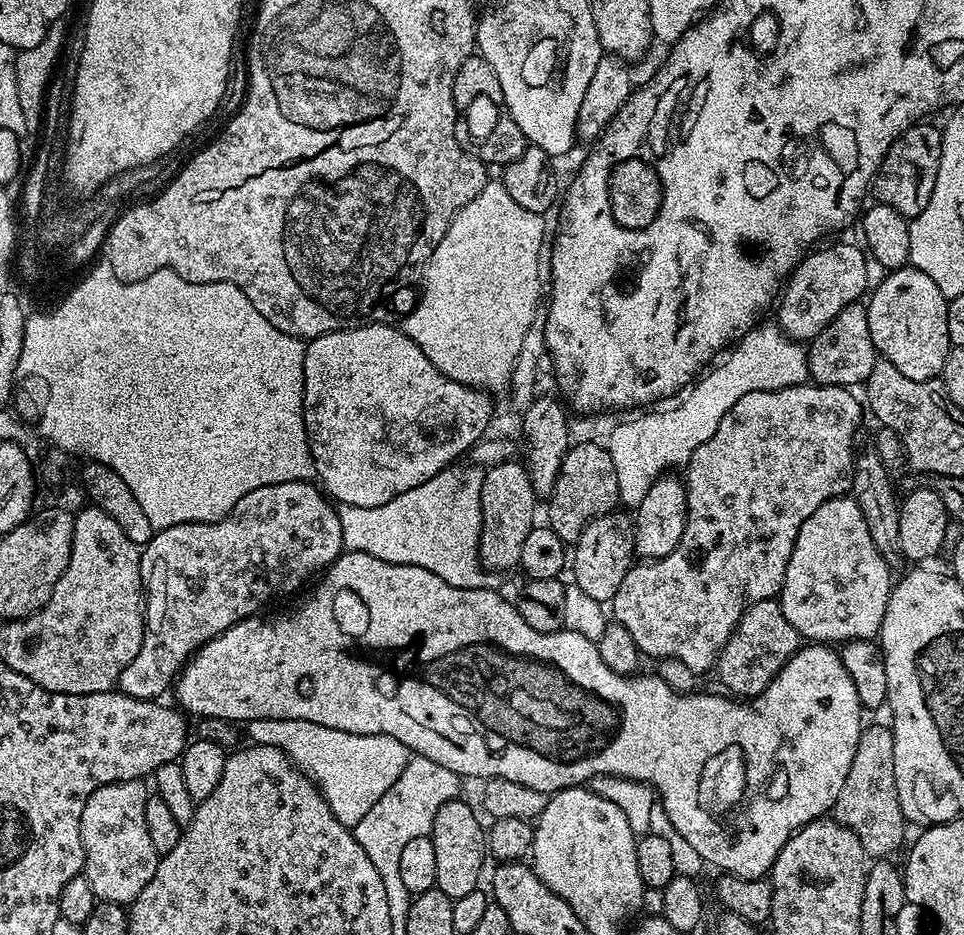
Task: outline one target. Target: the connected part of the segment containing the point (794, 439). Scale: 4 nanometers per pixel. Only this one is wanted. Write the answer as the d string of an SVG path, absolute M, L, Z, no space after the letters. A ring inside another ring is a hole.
M805 382L782 390L742 394L742 398L738 398L738 402L730 406L722 422L718 422L718 430L714 430L711 438L706 438L706 442L702 442L698 450L694 450L686 465L688 473L683 473L682 476L688 503L688 517L686 530L682 530L682 542L678 542L678 546L666 558L633 563L626 578L622 578L622 586L618 586L618 594L614 594L614 598L610 601L610 612L612 608L614 615L612 612L611 615L614 620L630 632L639 651L645 657L668 656L673 648L673 658L678 663L685 664L690 671L711 673L715 669L716 659L720 657L720 652L726 646L732 631L738 626L744 611L751 604L779 597L780 587L786 578L786 566L790 562L798 530L802 530L802 522L806 522L806 518L810 518L810 514L814 514L814 510L818 510L822 502L845 495L851 489L854 449L857 447L856 431L860 428L860 404L851 394L847 387L821 386L815 382Z

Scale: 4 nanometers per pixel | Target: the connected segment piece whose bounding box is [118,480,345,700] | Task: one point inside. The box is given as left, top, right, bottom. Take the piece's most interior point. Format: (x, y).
(200, 579)

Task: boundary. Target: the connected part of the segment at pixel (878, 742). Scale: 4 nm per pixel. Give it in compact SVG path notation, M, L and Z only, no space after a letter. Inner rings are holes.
M872 724L861 731L854 762L850 762L850 774L846 774L846 782L842 782L842 790L838 793L831 815L858 836L865 857L892 858L900 847L905 847L906 821L894 782L894 738L891 727Z

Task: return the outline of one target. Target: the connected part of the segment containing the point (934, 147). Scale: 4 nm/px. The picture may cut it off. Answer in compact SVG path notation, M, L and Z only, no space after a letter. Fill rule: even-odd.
M932 122L911 124L890 146L890 150L886 150L870 189L871 195L876 195L875 203L894 206L898 214L909 218L926 210L926 202L930 202L934 194L934 182L938 182L942 132L939 127L928 123Z

